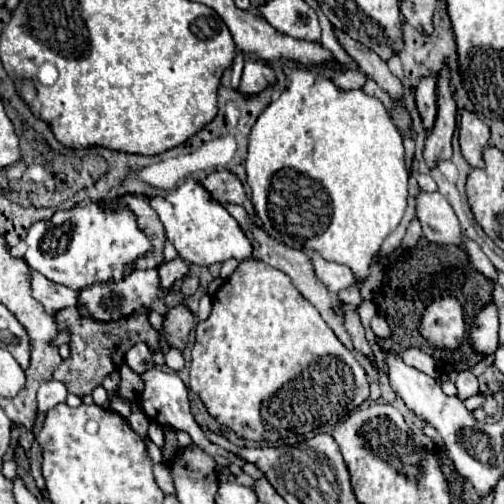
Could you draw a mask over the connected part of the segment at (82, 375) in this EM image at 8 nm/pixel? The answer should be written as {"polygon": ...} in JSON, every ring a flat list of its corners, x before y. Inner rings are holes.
{"polygon":[[78,308,72,310,60,310,60,314,54,314,56,320,60,322,60,330,70,330,72,340,70,340,70,358,62,360,58,370,54,372,54,380,60,380,70,394,76,396,86,396,92,394,94,388,102,384,102,380,120,368,124,362,124,354,138,342,148,342,152,352,158,352,158,332,150,326,146,316,132,314,122,320,114,322,96,322,96,320,86,320,78,316]]}

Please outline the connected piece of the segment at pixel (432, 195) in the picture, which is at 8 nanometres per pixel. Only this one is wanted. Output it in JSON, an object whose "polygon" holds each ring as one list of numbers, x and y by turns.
{"polygon":[[424,192,416,194,416,218,422,226,422,234,426,240,436,244,456,244,462,246,462,232,458,218,452,206,440,192]]}

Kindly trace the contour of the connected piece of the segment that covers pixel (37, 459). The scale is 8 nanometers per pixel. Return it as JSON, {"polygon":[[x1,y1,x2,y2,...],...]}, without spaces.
{"polygon":[[34,440,34,442,32,442,32,450,30,450,30,474,34,476,36,486,38,486,40,490,44,490,44,478,42,478,40,464,42,464,42,448,40,448,38,442]]}

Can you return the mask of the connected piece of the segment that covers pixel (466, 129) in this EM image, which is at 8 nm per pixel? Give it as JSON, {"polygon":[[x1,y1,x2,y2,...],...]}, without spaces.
{"polygon":[[464,110,462,118,460,118,460,148,462,148,466,162,472,168,484,166,482,152,488,146,488,140,490,140,488,124,474,112]]}

